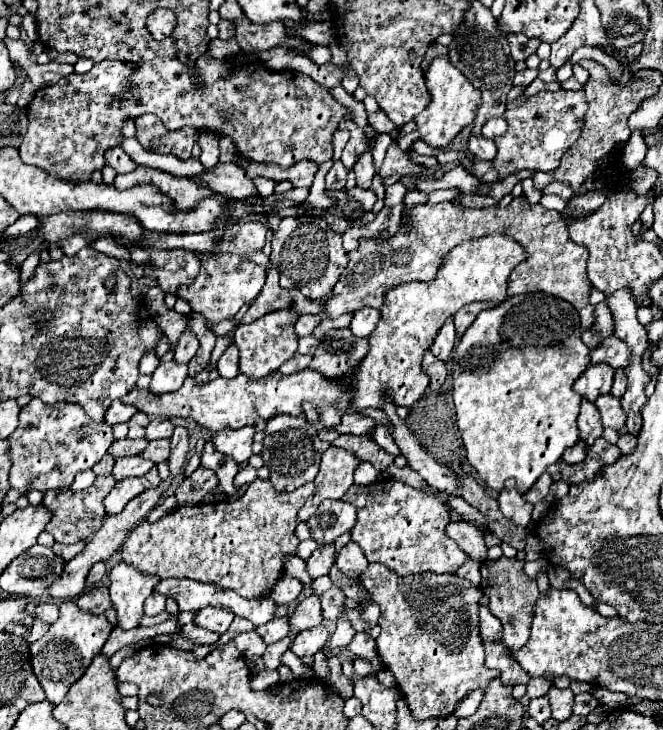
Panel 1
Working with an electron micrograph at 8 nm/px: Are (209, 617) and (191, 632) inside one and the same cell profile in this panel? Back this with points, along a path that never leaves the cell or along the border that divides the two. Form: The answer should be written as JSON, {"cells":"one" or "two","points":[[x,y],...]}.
{"cells":"two","points":[[194,621],[196,623],[196,626],[211,630],[212,632],[217,632],[220,635]]}

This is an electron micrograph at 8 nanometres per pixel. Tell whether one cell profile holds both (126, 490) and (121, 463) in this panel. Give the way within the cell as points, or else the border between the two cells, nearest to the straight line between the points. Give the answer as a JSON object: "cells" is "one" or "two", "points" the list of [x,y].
{"cells":"two","points":[[117,483],[128,478],[143,476],[155,465]]}

